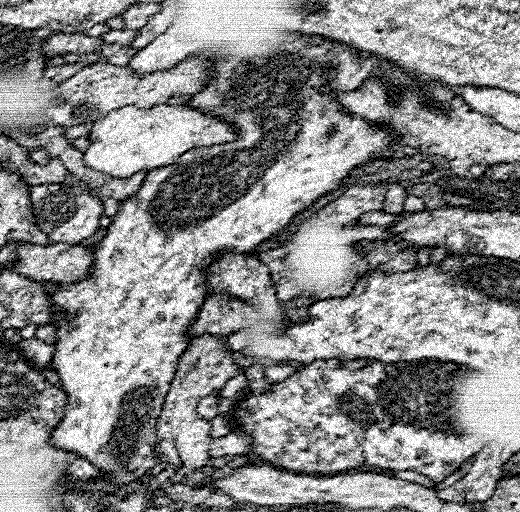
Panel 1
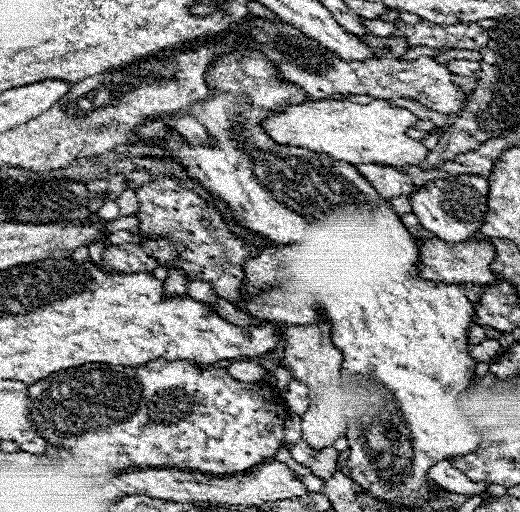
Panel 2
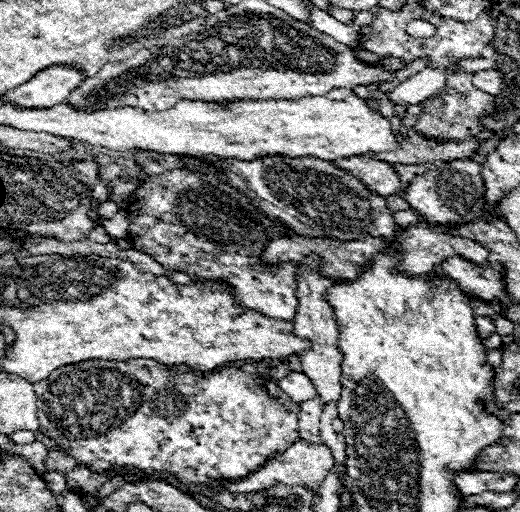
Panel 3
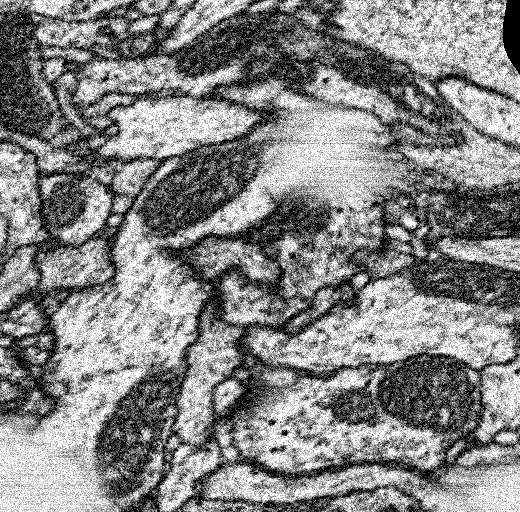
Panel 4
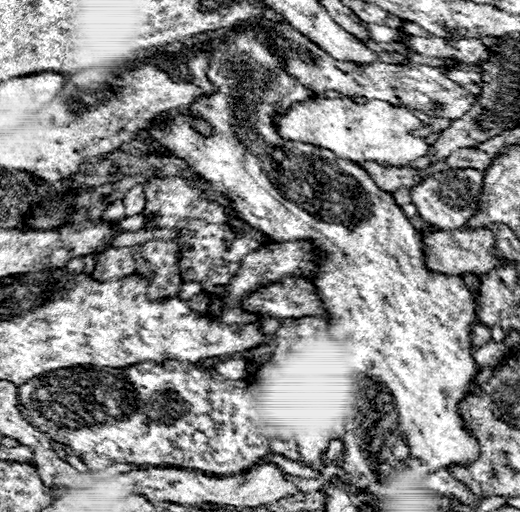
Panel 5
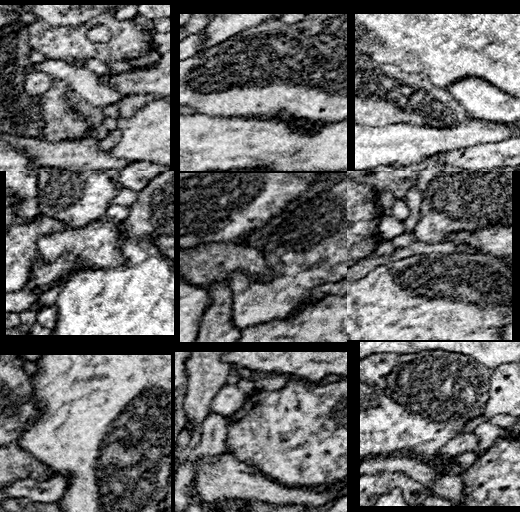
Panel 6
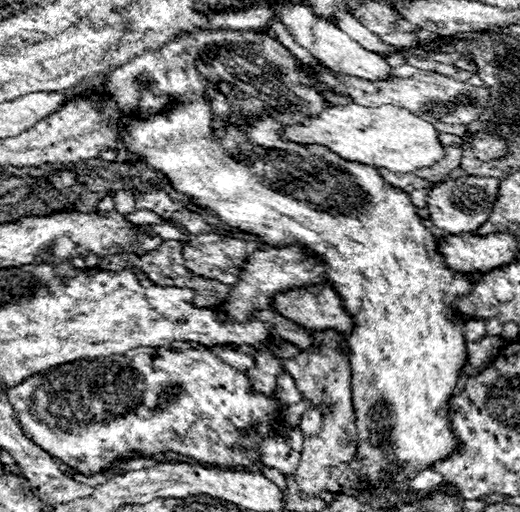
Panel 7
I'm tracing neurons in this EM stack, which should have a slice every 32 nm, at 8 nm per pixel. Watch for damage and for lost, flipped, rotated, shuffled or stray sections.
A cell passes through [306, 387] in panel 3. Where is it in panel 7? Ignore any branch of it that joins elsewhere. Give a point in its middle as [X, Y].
[311, 424]

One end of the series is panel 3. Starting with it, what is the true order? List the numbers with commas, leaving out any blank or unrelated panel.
3, 6, 4, 2, 5, 1, 7

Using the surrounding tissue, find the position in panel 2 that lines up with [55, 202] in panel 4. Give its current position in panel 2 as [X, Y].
[472, 198]

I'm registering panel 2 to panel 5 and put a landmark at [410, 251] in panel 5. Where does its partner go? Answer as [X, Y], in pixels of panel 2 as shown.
[409, 261]

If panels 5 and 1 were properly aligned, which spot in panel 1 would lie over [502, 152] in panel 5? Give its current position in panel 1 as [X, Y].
[13, 164]

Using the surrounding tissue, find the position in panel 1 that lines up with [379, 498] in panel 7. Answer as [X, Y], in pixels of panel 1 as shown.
[128, 478]

